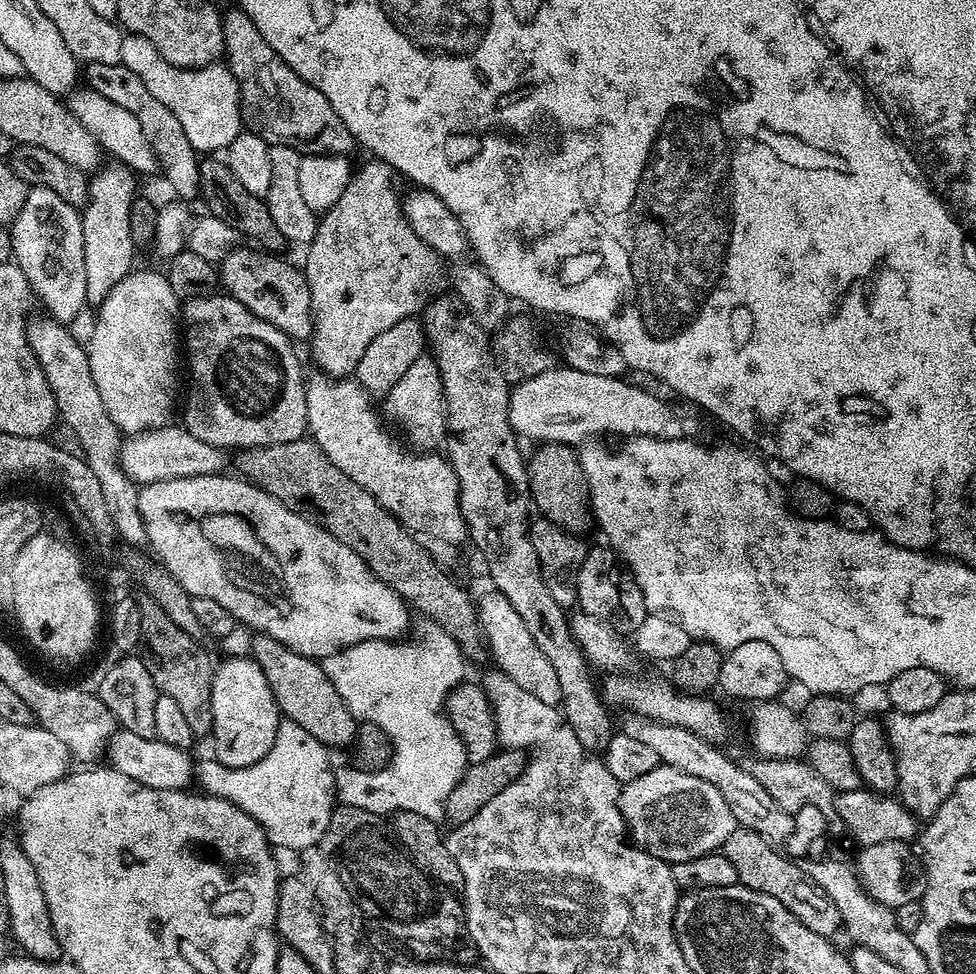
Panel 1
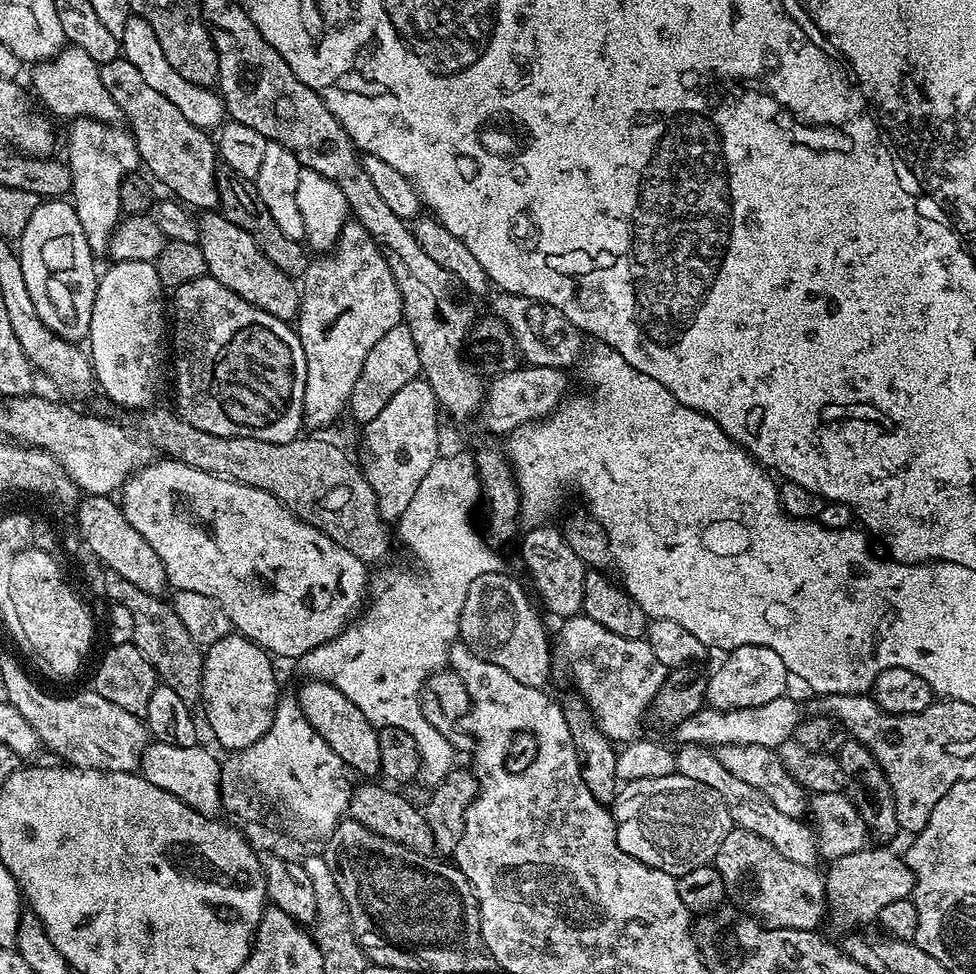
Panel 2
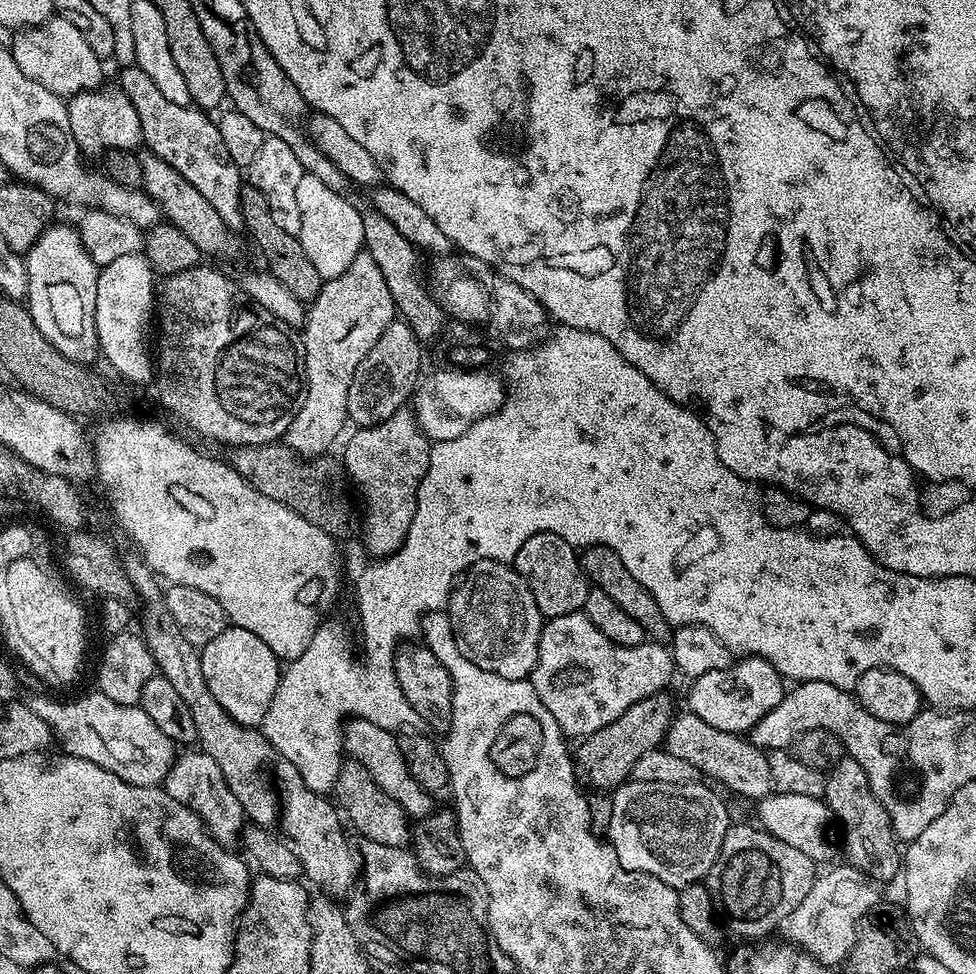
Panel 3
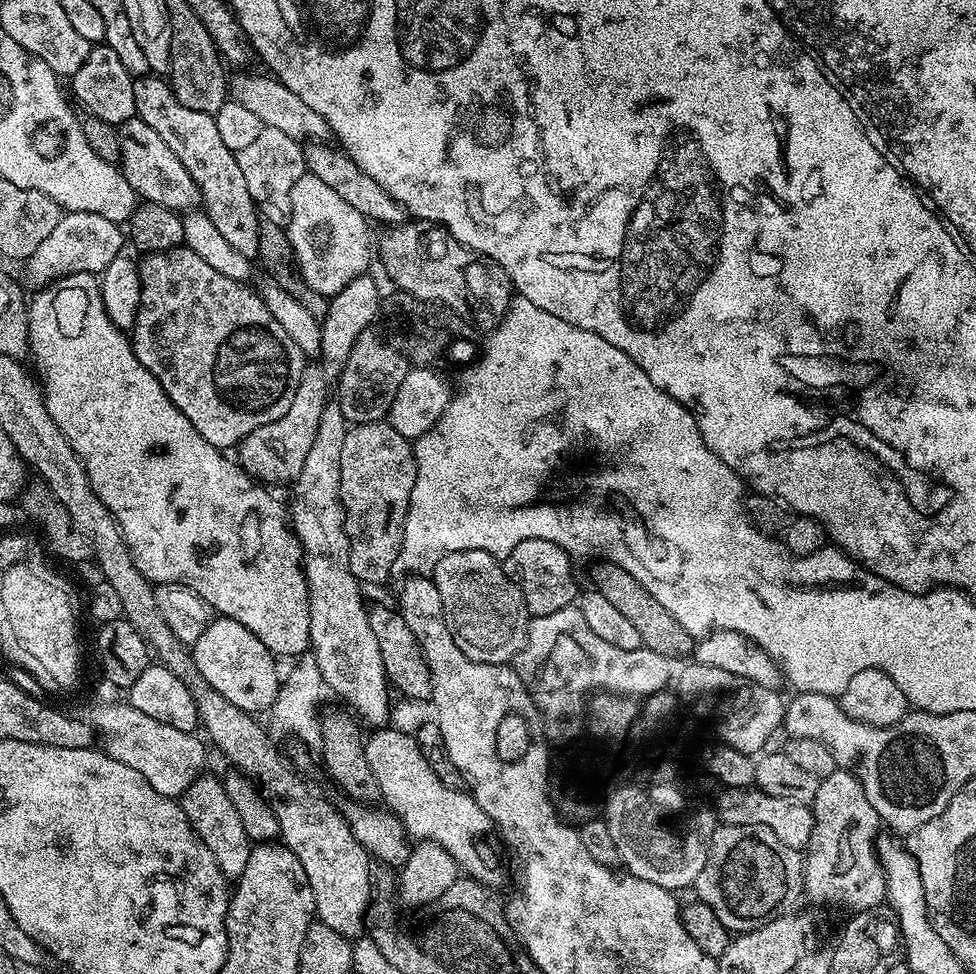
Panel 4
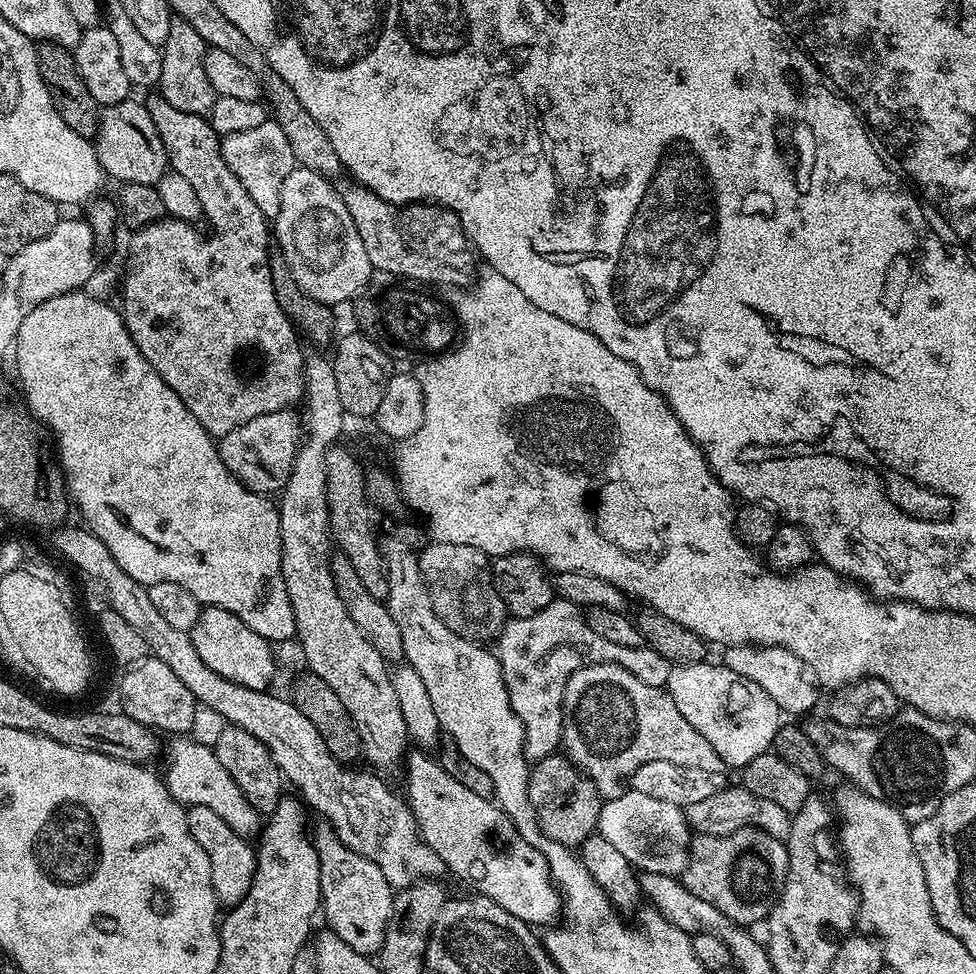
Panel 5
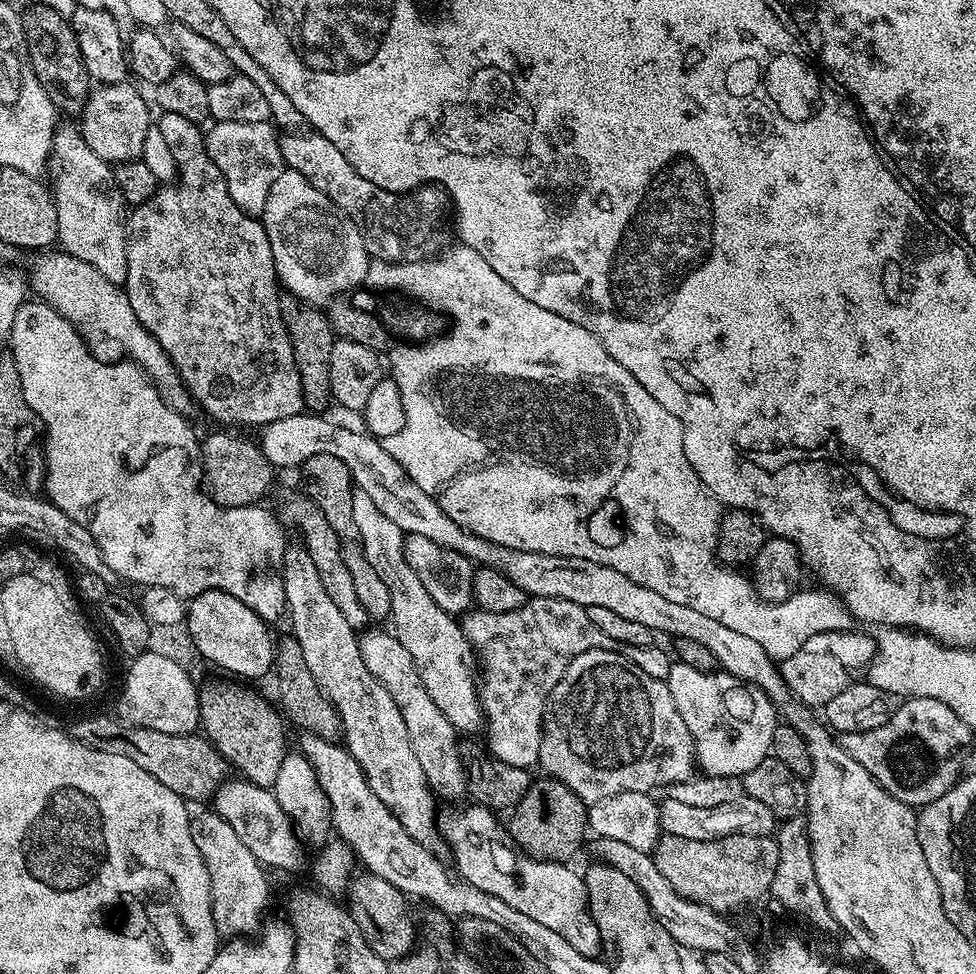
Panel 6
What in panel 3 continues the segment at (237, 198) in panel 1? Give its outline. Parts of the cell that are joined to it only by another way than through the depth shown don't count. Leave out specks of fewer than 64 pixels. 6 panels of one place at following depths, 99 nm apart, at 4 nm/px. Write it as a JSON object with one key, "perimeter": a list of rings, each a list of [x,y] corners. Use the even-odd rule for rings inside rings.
{"perimeter":[[[251,186],[241,187],[240,205],[244,219],[243,231],[248,232],[249,238],[256,243],[257,250],[264,255],[263,267],[271,276],[278,278],[278,282],[282,282],[282,286],[286,286],[286,290],[290,290],[290,294],[294,294],[294,298],[305,302],[312,301],[320,292],[322,281],[318,270],[314,270],[306,250],[302,250],[300,237],[286,234],[286,230],[282,230],[282,226],[278,226],[278,222],[274,222],[270,202],[266,202],[266,194],[262,194],[262,190]]]}

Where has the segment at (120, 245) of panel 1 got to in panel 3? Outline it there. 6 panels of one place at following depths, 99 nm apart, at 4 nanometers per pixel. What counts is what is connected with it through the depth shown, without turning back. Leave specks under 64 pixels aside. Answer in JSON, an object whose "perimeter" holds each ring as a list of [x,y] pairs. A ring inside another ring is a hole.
{"perimeter":[[[118,86],[108,87],[79,92],[67,101],[70,134],[74,134],[74,142],[78,142],[81,153],[88,158],[103,157],[104,153],[115,148],[139,149],[144,138],[142,122],[138,122],[138,110],[134,110],[134,102],[130,102],[130,98],[126,98],[126,94]]]}

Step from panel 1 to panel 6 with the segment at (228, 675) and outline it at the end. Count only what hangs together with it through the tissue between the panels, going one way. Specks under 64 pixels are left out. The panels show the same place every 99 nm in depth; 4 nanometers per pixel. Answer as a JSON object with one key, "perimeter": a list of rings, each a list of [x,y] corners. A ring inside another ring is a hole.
{"perimeter":[[[215,588],[191,597],[186,604],[187,628],[193,646],[224,672],[256,680],[273,671],[274,639],[268,633],[269,625],[246,602],[238,602],[234,594]]]}

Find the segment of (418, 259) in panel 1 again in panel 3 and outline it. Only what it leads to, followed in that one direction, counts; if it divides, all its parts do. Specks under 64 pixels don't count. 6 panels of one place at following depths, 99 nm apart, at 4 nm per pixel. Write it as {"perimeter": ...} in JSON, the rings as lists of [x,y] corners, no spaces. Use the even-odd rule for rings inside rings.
{"perimeter":[[[361,250],[354,258],[354,262],[350,262],[350,266],[342,274],[338,274],[338,278],[333,280],[325,280],[320,285],[320,292],[307,305],[306,315],[302,325],[304,331],[304,344],[302,340],[302,368],[306,373],[306,387],[300,402],[300,408],[296,411],[296,417],[290,422],[288,431],[284,433],[282,440],[289,448],[295,450],[300,456],[313,457],[322,456],[333,451],[332,447],[336,444],[336,439],[340,436],[340,431],[343,430],[344,424],[349,423],[348,411],[346,410],[346,394],[350,394],[350,382],[354,370],[358,370],[358,362],[362,362],[362,358],[366,358],[366,354],[370,354],[370,346],[374,346],[374,342],[378,342],[378,338],[382,334],[382,330],[386,330],[386,326],[390,326],[392,320],[397,319],[398,309],[394,298],[390,294],[390,290],[386,287],[385,280],[382,279],[382,270],[378,270],[378,262],[374,262],[374,258],[370,258],[370,254]]]}

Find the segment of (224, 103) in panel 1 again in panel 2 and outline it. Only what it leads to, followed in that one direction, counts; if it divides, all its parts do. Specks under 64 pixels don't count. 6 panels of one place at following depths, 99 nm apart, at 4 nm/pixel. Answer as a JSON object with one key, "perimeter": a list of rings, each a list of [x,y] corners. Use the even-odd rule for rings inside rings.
{"perimeter":[[[129,15],[126,30],[122,30],[119,37],[123,59],[129,60],[138,69],[138,74],[142,74],[142,79],[152,89],[158,90],[158,94],[163,94],[169,102],[174,102],[174,106],[178,106],[178,111],[188,121],[194,122],[194,126],[205,130],[216,130],[225,123],[224,102],[220,99],[219,91],[203,88],[194,82],[186,82],[186,78],[182,78],[182,74],[178,74],[178,70],[174,70],[174,66],[166,62],[166,54],[162,54],[162,46],[158,46],[158,38],[148,20],[144,20],[141,16]]]}

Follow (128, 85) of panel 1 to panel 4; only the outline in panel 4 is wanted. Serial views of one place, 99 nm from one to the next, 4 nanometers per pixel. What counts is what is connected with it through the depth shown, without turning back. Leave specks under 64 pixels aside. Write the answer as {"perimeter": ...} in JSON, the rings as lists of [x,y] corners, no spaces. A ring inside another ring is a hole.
{"perimeter":[[[160,74],[135,77],[134,102],[140,120],[146,122],[146,126],[154,126],[162,142],[178,154],[178,162],[190,170],[190,178],[194,178],[200,188],[203,211],[208,213],[214,226],[218,226],[222,238],[242,254],[249,257],[255,254],[262,217],[254,198],[250,198],[250,190],[246,190],[246,177],[238,167],[236,153],[231,152],[226,142],[222,142],[222,134],[218,134],[215,115],[182,106],[182,102],[174,98],[171,83]]]}

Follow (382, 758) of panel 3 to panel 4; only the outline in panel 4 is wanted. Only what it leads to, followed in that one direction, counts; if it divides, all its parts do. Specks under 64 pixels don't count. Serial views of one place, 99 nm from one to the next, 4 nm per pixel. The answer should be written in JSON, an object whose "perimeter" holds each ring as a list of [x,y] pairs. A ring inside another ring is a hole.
{"perimeter":[[[385,726],[367,733],[364,741],[366,762],[370,766],[370,774],[374,774],[376,785],[380,791],[380,800],[389,812],[393,812],[404,823],[404,831],[413,841],[429,840],[442,846],[454,862],[458,862],[461,873],[465,877],[478,880],[482,884],[491,885],[492,871],[496,868],[496,848],[487,840],[488,831],[493,831],[494,825],[473,797],[460,788],[451,788],[430,770],[430,762],[422,758],[422,750],[418,746],[415,735],[411,731],[403,732],[400,728]]]}

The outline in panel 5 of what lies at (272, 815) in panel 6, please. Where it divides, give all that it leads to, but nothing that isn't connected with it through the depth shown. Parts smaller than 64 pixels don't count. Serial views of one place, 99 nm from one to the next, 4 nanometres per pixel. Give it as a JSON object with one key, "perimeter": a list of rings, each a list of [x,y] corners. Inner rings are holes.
{"perimeter":[[[180,734],[172,740],[162,752],[162,760],[164,756],[164,772],[162,771],[162,779],[164,785],[170,790],[170,794],[175,800],[185,806],[210,806],[210,810],[214,810],[214,814],[218,814],[218,818],[222,818],[222,822],[226,822],[226,826],[230,826],[230,830],[234,830],[234,834],[245,838],[259,837],[262,831],[262,814],[254,805],[246,798],[246,794],[242,794],[242,790],[238,786],[238,782],[234,782],[234,778],[230,774],[230,770],[226,770],[226,766],[222,766],[222,762],[218,762],[215,751],[211,747],[208,748],[204,744],[199,744],[193,737],[188,734]]]}

